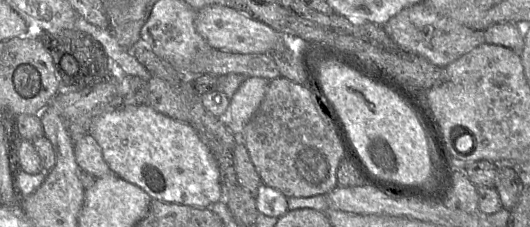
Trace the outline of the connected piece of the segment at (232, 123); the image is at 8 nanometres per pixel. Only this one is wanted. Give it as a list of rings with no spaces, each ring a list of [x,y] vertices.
[[[248,77],[230,99],[229,107],[219,118],[235,136],[241,136],[245,126],[261,105],[270,80]]]

